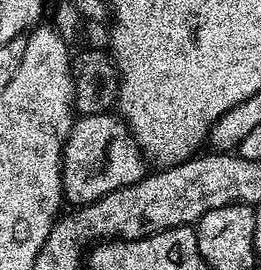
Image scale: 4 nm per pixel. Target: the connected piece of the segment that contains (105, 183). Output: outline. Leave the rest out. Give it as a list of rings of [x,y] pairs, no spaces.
[[[98,112],[92,116],[79,116],[72,123],[71,132],[63,147],[63,195],[66,203],[71,206],[92,204],[105,194],[113,194],[113,190],[121,190],[133,182],[142,180],[145,175],[143,164],[145,165],[143,152],[118,115]]]

